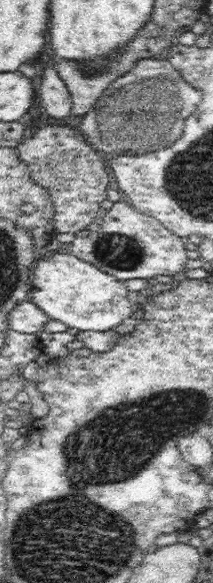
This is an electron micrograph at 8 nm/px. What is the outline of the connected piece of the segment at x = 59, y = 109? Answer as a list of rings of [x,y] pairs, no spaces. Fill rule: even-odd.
[[[48,66],[44,76],[40,78],[37,92],[42,111],[52,118],[66,118],[71,114],[70,93],[52,66]]]

